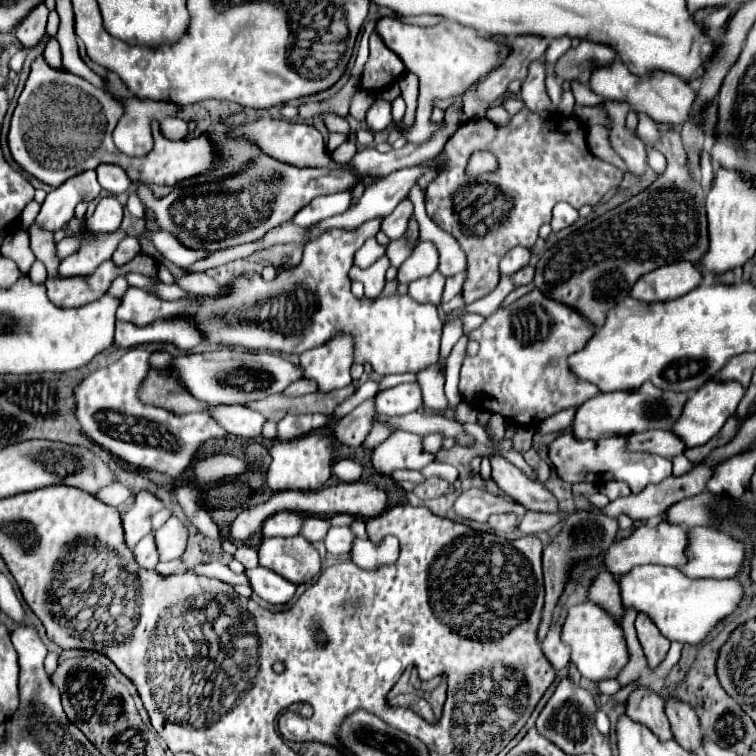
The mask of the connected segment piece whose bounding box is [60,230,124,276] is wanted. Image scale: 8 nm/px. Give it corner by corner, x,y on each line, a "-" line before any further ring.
120,230
112,234
98,234
98,240
84,244
76,254
62,260
60,276
90,276
102,262
112,258
122,238
124,234

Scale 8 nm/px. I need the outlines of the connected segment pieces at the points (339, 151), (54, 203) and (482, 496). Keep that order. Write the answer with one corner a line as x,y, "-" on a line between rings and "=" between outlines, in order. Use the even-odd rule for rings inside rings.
348,140
348,142
344,142
342,146
338,146
334,152
332,152
332,156
334,156
334,160
338,160
338,162
348,162
348,160
352,160
352,156
356,154
356,144
354,144
354,140
=
86,170
74,176
46,196
42,210
36,216
36,224
48,232
56,232
72,220
78,202
94,200
100,192
102,188
96,180
96,170
=
470,488
462,492
454,504
454,510
460,518
476,522
488,522
492,514
502,514
502,512
514,512
518,516
524,516
528,512
522,504
506,500
502,496
494,496
480,488

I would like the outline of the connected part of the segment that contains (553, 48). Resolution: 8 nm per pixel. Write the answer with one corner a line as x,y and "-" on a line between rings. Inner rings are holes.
562,36
562,38
554,38
554,40
550,40
550,44
548,44
548,50
546,50
546,56
544,56
544,60
546,60
546,64
550,64
550,66
554,66
556,64
556,60
566,52
570,48
570,38
566,36

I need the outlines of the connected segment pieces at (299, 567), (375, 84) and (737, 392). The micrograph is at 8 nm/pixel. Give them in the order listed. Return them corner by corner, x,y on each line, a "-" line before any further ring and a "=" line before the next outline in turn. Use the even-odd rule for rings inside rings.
304,536
266,538
258,554
260,566
278,572
292,584
310,582
320,572
320,556
=
372,32
370,56
360,78
362,88
366,88
368,92
378,92
386,84
392,84
394,80
398,80
404,70
406,68
402,60
384,44
384,40
376,32
=
708,380
696,394
690,396
690,400
686,402
686,408
684,408
682,416
678,418
678,424
674,424
672,432
682,436
682,440
686,442
688,448
706,444
714,434
720,432
724,422
736,412
736,408
738,408
740,400
744,398
744,394
746,394
746,388
738,382
734,382
734,380
728,380
728,382

